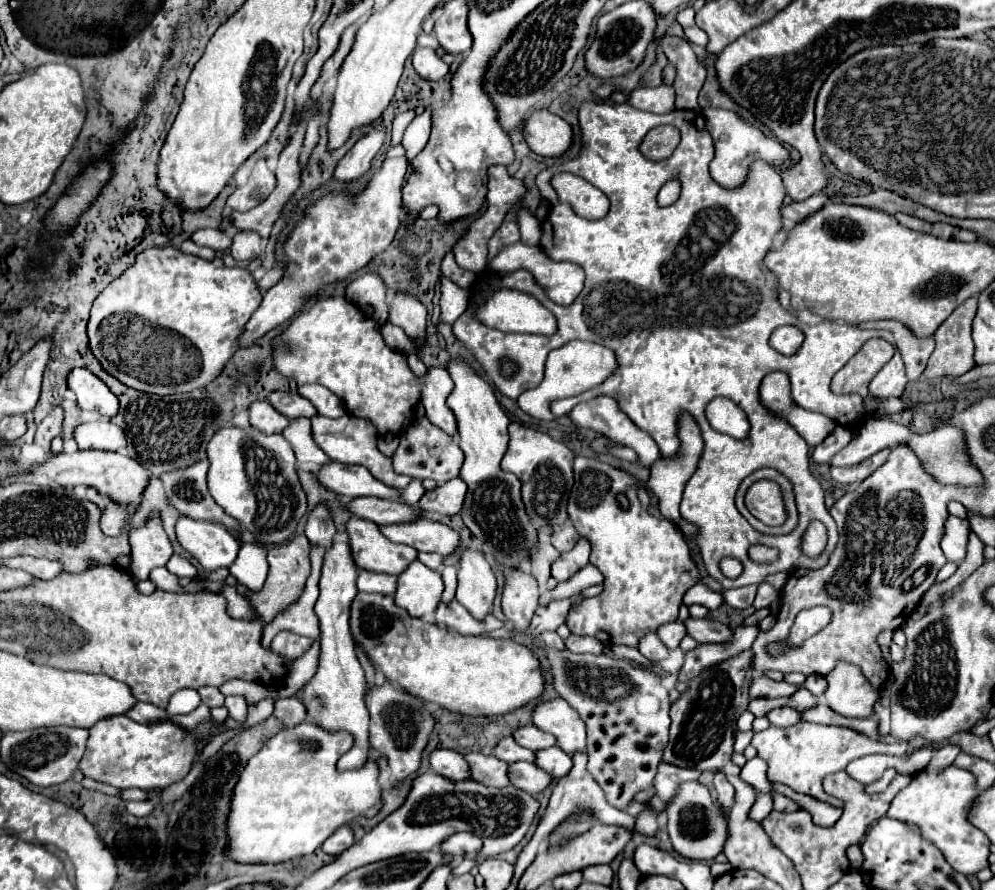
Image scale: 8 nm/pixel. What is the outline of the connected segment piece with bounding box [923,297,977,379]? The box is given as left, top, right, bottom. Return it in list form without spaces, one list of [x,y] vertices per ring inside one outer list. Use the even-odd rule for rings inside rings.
[[[977,297],[967,299],[959,305],[945,323],[935,331],[937,347],[927,363],[925,377],[959,377],[975,367],[973,361],[973,339],[971,339],[971,321],[977,311]]]

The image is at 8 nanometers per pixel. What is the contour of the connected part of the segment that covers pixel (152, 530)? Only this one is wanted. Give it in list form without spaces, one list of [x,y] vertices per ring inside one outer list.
[[[157,515],[151,517],[151,521],[141,527],[133,529],[129,533],[131,541],[131,575],[135,581],[143,581],[149,577],[149,571],[155,567],[165,567],[169,557],[173,555],[173,547],[157,519]]]

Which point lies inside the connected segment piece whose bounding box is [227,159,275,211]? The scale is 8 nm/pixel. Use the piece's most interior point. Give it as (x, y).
(261, 181)

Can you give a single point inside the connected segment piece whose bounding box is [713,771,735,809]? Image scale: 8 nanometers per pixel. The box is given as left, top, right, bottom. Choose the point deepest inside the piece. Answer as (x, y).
(725, 791)

